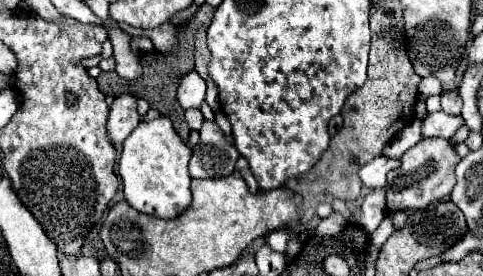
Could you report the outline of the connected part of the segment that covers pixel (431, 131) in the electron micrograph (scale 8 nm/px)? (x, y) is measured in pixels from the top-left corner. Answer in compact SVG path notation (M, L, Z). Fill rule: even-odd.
M443 111L437 113L427 113L427 117L423 119L421 125L421 137L429 139L429 137L443 137L443 139L451 139L453 133L463 125L461 117L451 117L445 115Z

